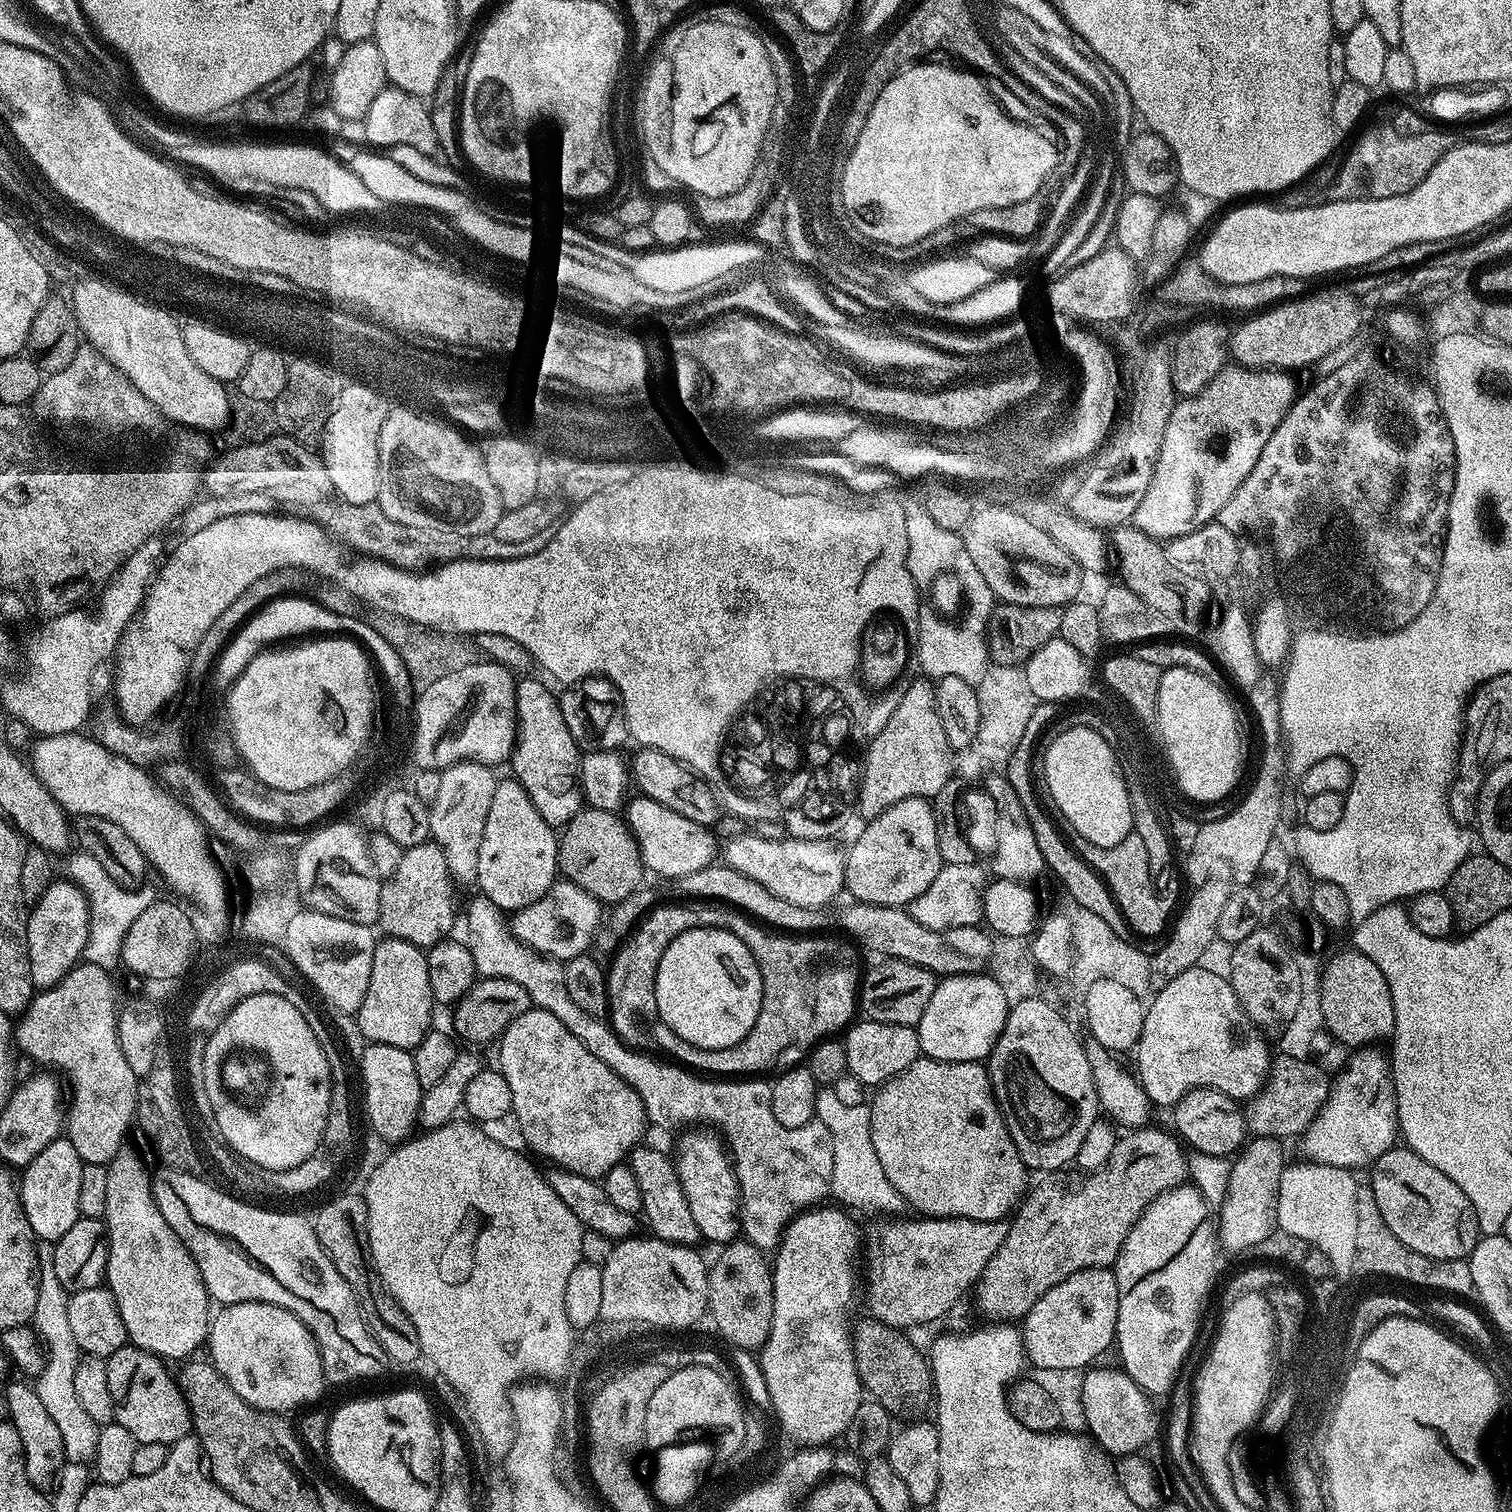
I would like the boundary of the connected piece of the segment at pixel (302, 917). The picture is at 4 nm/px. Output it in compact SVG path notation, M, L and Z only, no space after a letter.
M299 910L286 928L282 948L288 951L293 966L328 999L329 1005L355 1014L362 1006L362 998L366 998L366 986L370 986L370 966L378 943L378 936L372 931L366 924Z

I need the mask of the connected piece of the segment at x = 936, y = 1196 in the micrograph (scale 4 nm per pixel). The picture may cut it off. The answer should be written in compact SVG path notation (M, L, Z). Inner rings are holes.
M921 1055L920 1059L915 1060L910 1067L904 1072L899 1072L898 1075L892 1080L887 1080L885 1084L879 1085L875 1089L876 1097L871 1097L870 1107L872 1113L870 1114L870 1122L872 1123L872 1134L873 1134L873 1142L874 1149L877 1150L878 1159L882 1162L882 1167L886 1172L886 1176L888 1176L890 1182L893 1184L894 1188L901 1194L903 1199L912 1207L917 1208L917 1213L923 1214L928 1218L955 1218L961 1216L962 1218L966 1218L967 1220L1002 1220L1005 1219L1021 1203L1022 1197L1025 1195L1026 1187L1024 1188L1024 1183L1027 1182L1028 1176L1030 1176L1029 1169L1024 1167L1024 1163L1022 1162L1022 1158L1018 1154L1018 1150L1014 1146L1014 1142L1010 1138L1010 1134L1008 1133L1008 1128L1004 1125L1004 1116L1000 1113L1000 1108L996 1104L996 1096L992 1092L992 1080L988 1077L987 1067L983 1063L977 1062L975 1060L971 1060L970 1062L946 1062L945 1060L932 1060L926 1055Z

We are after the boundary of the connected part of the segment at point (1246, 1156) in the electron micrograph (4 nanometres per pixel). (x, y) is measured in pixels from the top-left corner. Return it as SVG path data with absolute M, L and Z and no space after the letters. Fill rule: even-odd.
M1253 1135L1240 1149L1238 1155L1232 1160L1229 1185L1226 1187L1224 1203L1218 1211L1221 1224L1218 1224L1218 1240L1232 1252L1244 1252L1255 1249L1258 1242L1265 1240L1271 1232L1277 1231L1276 1222L1276 1199L1278 1198L1278 1186L1280 1185L1280 1173L1285 1167L1285 1146L1279 1139L1274 1137L1262 1137Z

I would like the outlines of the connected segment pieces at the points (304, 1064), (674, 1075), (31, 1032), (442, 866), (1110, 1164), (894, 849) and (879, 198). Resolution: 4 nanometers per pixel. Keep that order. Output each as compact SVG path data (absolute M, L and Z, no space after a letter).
M254 994L238 1002L207 1037L202 1066L206 1098L228 1147L249 1163L270 1171L285 1171L314 1156L327 1124L332 1081L326 1077L326 1054L298 1006L278 994Z
M482 894L477 895L477 900L468 904L468 936L466 943L470 954L474 954L474 966L477 973L484 978L506 978L510 982L518 982L522 990L532 999L535 1007L546 1010L574 1034L606 1066L612 1068L614 1074L622 1077L627 1084L642 1098L644 1114L649 1121L656 1124L665 1124L672 1128L675 1124L713 1124L722 1137L727 1151L730 1153L732 1167L736 1174L736 1184L740 1188L740 1227L743 1239L751 1242L761 1250L772 1250L779 1245L784 1230L794 1217L801 1212L817 1205L820 1200L829 1195L831 1175L834 1172L834 1153L831 1145L830 1130L817 1118L811 1120L806 1126L787 1128L774 1118L774 1110L770 1106L772 1085L764 1078L740 1078L735 1082L725 1082L720 1078L705 1078L695 1071L675 1063L659 1064L651 1060L650 1055L641 1054L623 1043L610 1027L607 1019L586 1014L582 1006L577 1006L574 998L570 998L570 990L566 990L566 974L564 964L553 960L551 956L541 956L540 953L526 948L523 943L508 927L505 913L494 902L490 902Z
M81 962L54 986L37 991L14 1024L15 1047L20 1047L34 1063L61 1072L72 1087L72 1101L68 1108L66 1104L66 1138L74 1150L78 1150L85 1164L105 1166L121 1155L123 1148L120 1147L128 1136L128 1127L133 1127L138 1083L134 1070L130 1070L126 1057L122 1055L122 1046L118 1046L118 999L116 1000L116 984L112 981L112 975L107 968Z
M435 842L404 849L398 870L380 885L379 927L384 927L388 936L419 948L434 947L456 924L456 888L446 854Z
M1151 1126L1137 1127L1135 1130L1129 1131L1126 1135L1117 1139L1110 1154L1109 1161L1096 1172L1087 1174L1077 1174L1078 1176L1060 1176L1064 1174L1056 1174L1051 1178L1044 1178L1036 1189L1029 1191L1023 1197L1022 1203L1015 1211L1010 1220L1010 1234L1006 1234L1006 1242L1002 1242L1002 1246L998 1246L998 1254L994 1254L994 1258L990 1258L990 1262L986 1266L982 1279L975 1285L974 1293L980 1299L980 1308L986 1315L992 1316L988 1318L997 1318L1010 1322L1019 1321L1034 1306L1034 1302L1038 1302L1038 1298L1042 1298L1042 1294L1046 1294L1046 1290L1050 1290L1054 1286L1058 1286L1058 1282L1062 1282L1066 1278L1070 1278L1070 1274L1078 1274L1084 1268L1106 1268L1115 1265L1116 1260L1120 1256L1122 1246L1126 1242L1126 1238L1130 1234L1130 1230L1140 1220L1142 1215L1149 1206L1152 1205L1164 1192L1170 1191L1172 1188L1181 1187L1189 1179L1190 1176L1190 1160L1185 1154L1186 1148L1183 1143L1171 1131L1163 1132L1160 1128L1150 1128Z
M915 796L914 798L906 798L902 802L894 802L886 810L882 810L882 814L878 814L878 818L867 821L863 825L864 829L856 836L856 841L852 844L852 849L846 852L844 856L844 888L846 892L852 895L853 901L862 904L873 904L874 906L890 906L891 908L904 908L911 905L914 898L918 898L918 894L922 894L922 890L926 890L926 886L930 886L930 882L934 882L934 878L938 874L942 863L938 854L938 830L934 822L934 810L932 809L931 799Z
M917 62L904 72L898 74L892 80L886 82L884 89L878 94L873 109L861 132L861 136L854 146L853 153L846 162L845 174L842 179L842 187L851 198L858 218L864 221L867 237L874 238L878 242L889 244L895 250L904 250L907 244L919 245L920 240L926 238L940 229L947 229L955 220L971 217L973 212L983 208L1001 208L1002 206L1014 206L1018 202L1026 202L1030 194L1034 194L1042 186L1047 176L1052 175L1058 159L1058 148L1055 143L1051 144L1042 133L1028 124L1019 124L1011 120L1000 109L1000 104L988 93L989 85L975 71L965 70L963 67L947 68L944 64L928 64L932 62Z

